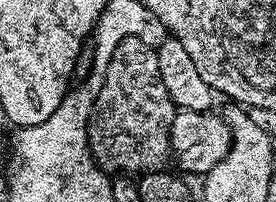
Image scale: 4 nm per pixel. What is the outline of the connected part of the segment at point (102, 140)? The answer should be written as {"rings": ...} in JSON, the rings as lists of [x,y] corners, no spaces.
{"rings":[[[128,35],[113,50],[102,90],[92,107],[88,144],[96,163],[108,174],[162,172],[170,164],[170,126],[178,109],[162,84],[157,49],[142,39]]]}

